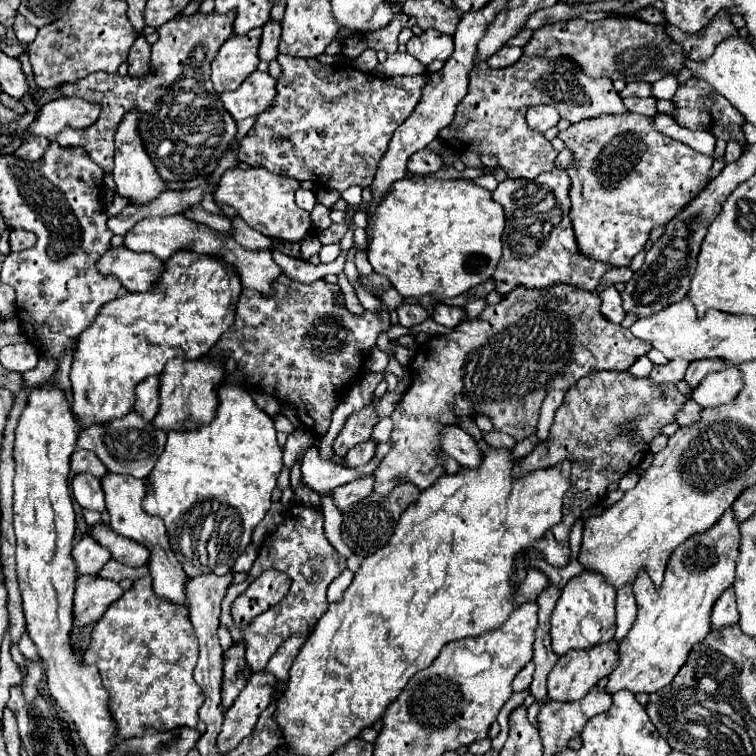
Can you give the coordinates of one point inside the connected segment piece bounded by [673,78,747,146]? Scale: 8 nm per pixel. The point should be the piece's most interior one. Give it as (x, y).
(698, 106)

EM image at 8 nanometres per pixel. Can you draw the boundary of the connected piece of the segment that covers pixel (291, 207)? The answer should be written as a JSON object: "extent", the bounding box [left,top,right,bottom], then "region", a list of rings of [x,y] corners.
{"extent":[213,168,313,242],"region":[[[233,168],[223,174],[219,182],[219,190],[213,192],[213,198],[217,204],[227,204],[235,208],[237,214],[261,234],[275,240],[301,242],[305,236],[313,232],[313,224],[311,224],[309,212],[301,210],[295,204],[297,188],[299,188],[297,180],[271,174],[265,168],[251,168],[251,170]]]}

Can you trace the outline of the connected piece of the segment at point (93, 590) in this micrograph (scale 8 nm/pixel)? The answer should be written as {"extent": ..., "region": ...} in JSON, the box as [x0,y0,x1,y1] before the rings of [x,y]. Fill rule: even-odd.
{"extent":[73,576,123,628],"region":[[[77,576],[75,580],[75,604],[73,604],[73,622],[75,628],[97,622],[109,604],[119,600],[123,594],[117,582],[111,582],[101,576]]]}

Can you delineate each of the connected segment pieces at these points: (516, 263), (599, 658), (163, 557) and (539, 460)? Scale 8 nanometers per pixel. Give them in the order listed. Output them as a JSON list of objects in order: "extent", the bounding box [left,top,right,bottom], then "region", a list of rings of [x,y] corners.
[{"extent":[493,148,611,296],"region":[[[565,148],[557,156],[555,172],[539,174],[535,180],[507,178],[493,192],[495,202],[503,204],[507,216],[507,226],[503,230],[503,256],[497,262],[493,274],[497,292],[501,296],[521,284],[527,288],[547,288],[551,284],[563,282],[577,288],[595,290],[601,276],[611,268],[605,262],[585,256],[577,246],[577,238],[569,218],[571,178],[567,174],[567,168],[571,168],[571,164],[573,152]]]},{"extent":[547,638,619,702],"region":[[[615,638],[609,640],[607,644],[599,644],[589,650],[571,650],[563,654],[555,664],[555,668],[551,670],[547,680],[547,694],[551,700],[561,700],[561,702],[581,700],[593,686],[597,686],[601,678],[609,676],[615,664],[619,664],[619,640]]]},{"extent":[101,472,189,608],"region":[[[107,472],[101,478],[101,486],[105,492],[105,502],[107,502],[107,512],[111,516],[111,528],[125,536],[131,538],[139,544],[143,544],[149,550],[149,570],[151,570],[151,578],[153,578],[153,590],[159,598],[165,598],[173,604],[181,604],[185,608],[189,608],[187,602],[187,582],[189,576],[183,572],[183,566],[177,562],[173,550],[169,548],[169,540],[167,540],[167,530],[163,526],[163,522],[157,516],[151,516],[143,510],[143,498],[145,498],[145,486],[141,480],[133,478],[133,476],[123,476],[123,474],[115,474],[115,472]]]},{"extent":[515,370,687,566],"region":[[[629,370],[593,372],[569,388],[565,402],[555,412],[549,438],[539,442],[537,448],[515,468],[515,476],[523,476],[531,470],[573,458],[571,488],[563,496],[563,520],[553,528],[555,540],[541,540],[529,550],[539,550],[551,566],[567,566],[571,560],[571,526],[587,508],[597,504],[597,498],[605,496],[611,482],[617,482],[625,472],[635,470],[641,464],[649,452],[649,442],[663,430],[663,426],[675,420],[675,414],[685,400],[687,398],[675,388],[675,384],[653,384],[649,378],[631,376]]]}]

